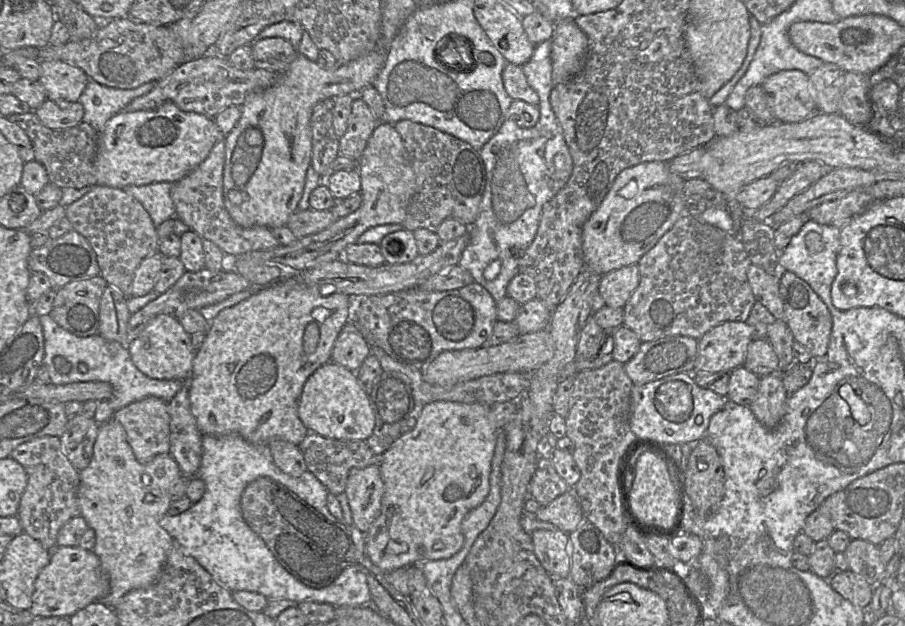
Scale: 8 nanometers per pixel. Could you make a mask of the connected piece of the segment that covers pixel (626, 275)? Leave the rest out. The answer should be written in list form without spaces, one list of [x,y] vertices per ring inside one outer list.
[[[638,264],[623,266],[601,275],[598,292],[610,308],[623,308],[640,281]]]

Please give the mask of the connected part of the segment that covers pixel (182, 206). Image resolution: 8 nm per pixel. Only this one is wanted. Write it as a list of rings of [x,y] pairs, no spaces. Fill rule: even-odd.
[[[224,138],[214,145],[207,158],[199,166],[173,184],[171,198],[175,206],[175,217],[202,239],[207,239],[217,245],[227,258],[236,258],[251,251],[272,249],[280,243],[270,228],[265,226],[241,227],[233,221],[224,206]]]

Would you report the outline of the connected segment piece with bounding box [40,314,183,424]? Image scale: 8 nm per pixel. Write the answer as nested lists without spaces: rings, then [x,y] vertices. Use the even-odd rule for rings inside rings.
[[[49,314],[40,316],[40,323],[42,325],[44,335],[43,364],[48,368],[51,383],[64,385],[77,382],[101,381],[111,384],[113,388],[111,397],[108,400],[98,402],[97,409],[93,417],[98,424],[105,423],[112,419],[113,413],[118,409],[147,397],[156,397],[165,402],[169,402],[183,386],[183,381],[155,379],[146,376],[133,364],[127,346],[122,346],[116,341],[109,341],[98,333],[87,337],[77,336],[59,326]],[[81,362],[84,362],[88,367],[88,370],[84,373],[80,372],[78,368]]]

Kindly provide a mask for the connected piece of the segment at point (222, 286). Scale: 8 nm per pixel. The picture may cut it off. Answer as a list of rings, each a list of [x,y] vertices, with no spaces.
[[[203,268],[197,272],[185,271],[184,274],[165,292],[147,303],[143,308],[131,314],[128,321],[128,344],[135,339],[147,323],[160,314],[169,314],[176,319],[188,310],[199,310],[222,302],[229,296],[248,289],[259,289],[234,270],[210,271]]]

